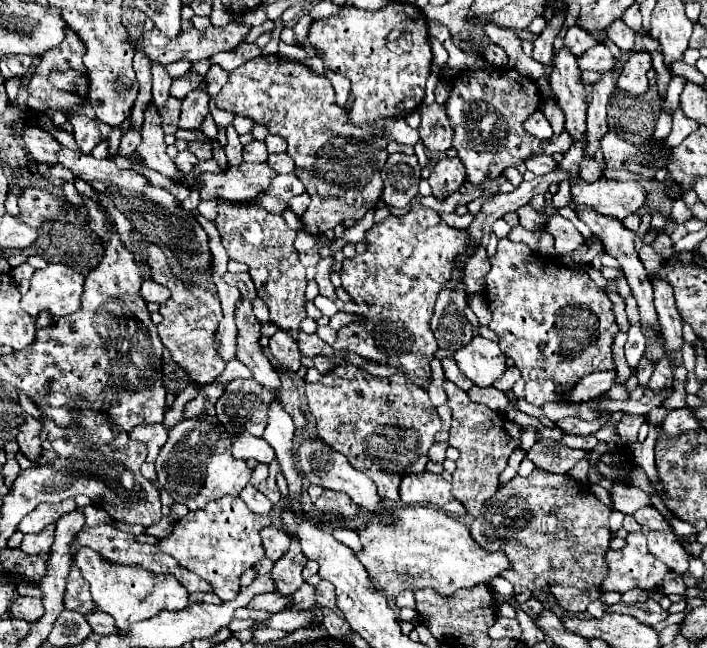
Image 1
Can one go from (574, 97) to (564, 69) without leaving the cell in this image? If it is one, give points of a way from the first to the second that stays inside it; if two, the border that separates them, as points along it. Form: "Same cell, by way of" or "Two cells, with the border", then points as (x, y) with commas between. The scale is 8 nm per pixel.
Same cell, by way of (575, 96)

